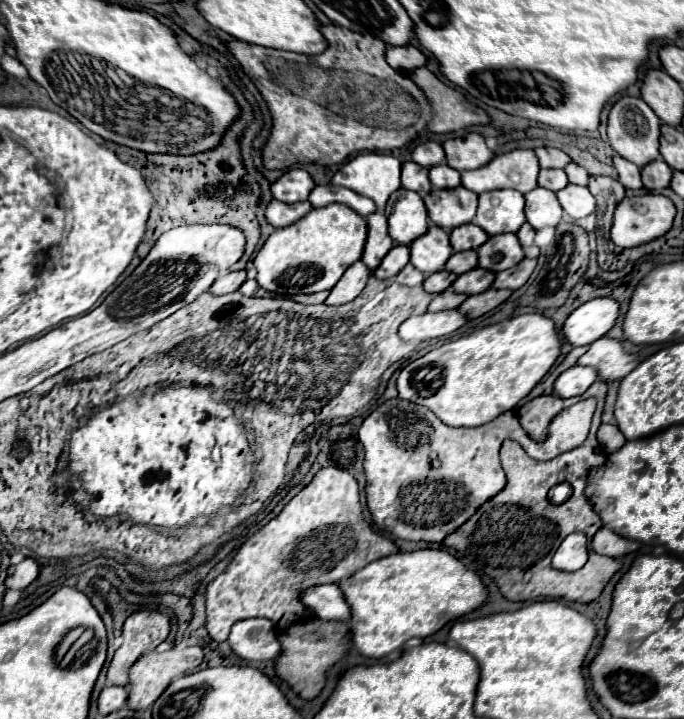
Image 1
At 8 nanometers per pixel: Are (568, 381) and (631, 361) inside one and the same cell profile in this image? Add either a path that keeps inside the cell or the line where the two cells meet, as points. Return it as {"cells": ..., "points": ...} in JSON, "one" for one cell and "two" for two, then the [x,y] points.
{"cells":"two","points":[[577,365],[590,366],[591,368],[594,368],[597,371],[598,379]]}

